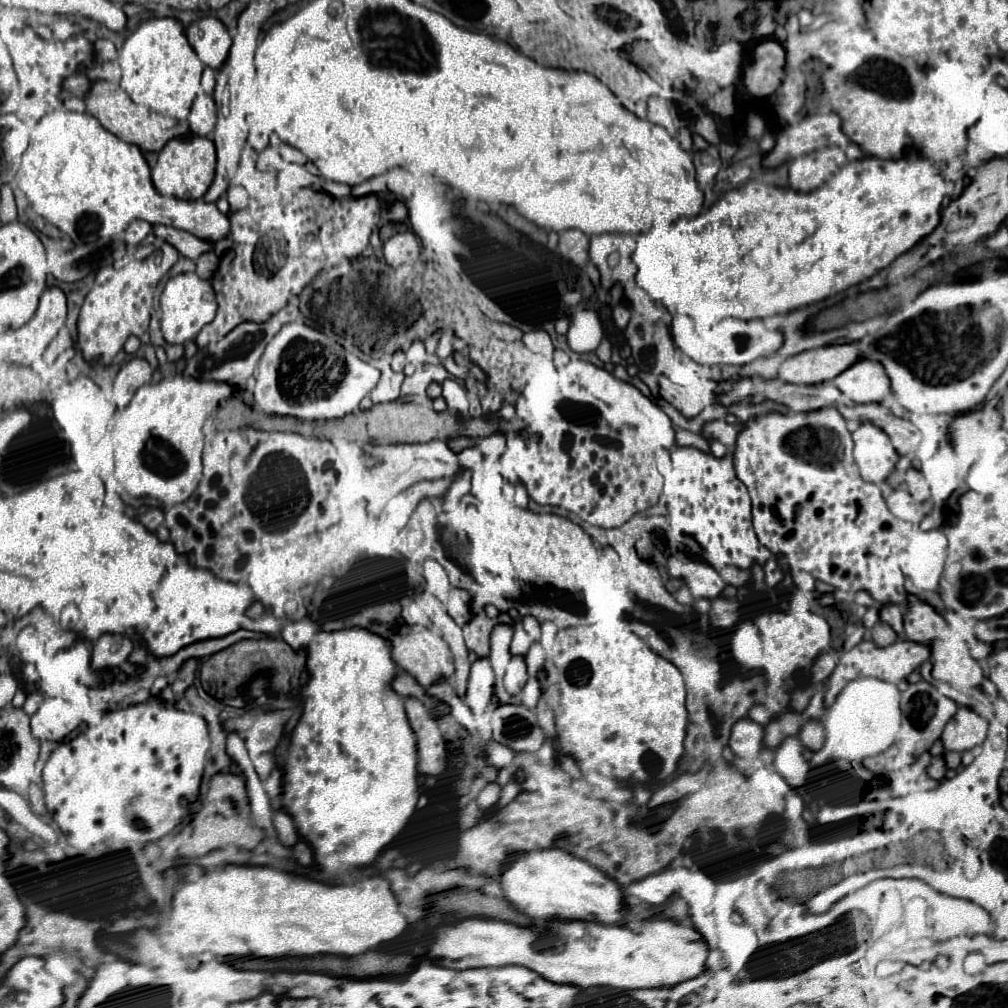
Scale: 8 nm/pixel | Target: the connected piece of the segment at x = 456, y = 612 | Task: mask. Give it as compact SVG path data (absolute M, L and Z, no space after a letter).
M451 589L447 599L447 611L457 625L463 625L471 619L469 615L469 593L463 589Z

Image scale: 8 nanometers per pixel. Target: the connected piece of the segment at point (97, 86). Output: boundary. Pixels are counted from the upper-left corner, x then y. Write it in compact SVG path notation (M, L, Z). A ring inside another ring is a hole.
M91 81L91 89L85 97L85 105L87 105L87 111L95 119L99 119L99 123L107 131L111 131L113 135L117 135L119 139L123 139L127 143L141 147L143 151L159 151L169 139L189 133L187 121L177 121L177 119L153 113L143 105L133 103L127 95L117 91L115 83L109 83L109 81Z

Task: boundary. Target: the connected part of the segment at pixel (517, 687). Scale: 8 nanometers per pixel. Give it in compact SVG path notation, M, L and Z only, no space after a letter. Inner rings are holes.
M515 655L505 671L505 689L511 693L511 695L519 695L521 689L525 687L527 683L527 665L525 665L525 659L521 655Z

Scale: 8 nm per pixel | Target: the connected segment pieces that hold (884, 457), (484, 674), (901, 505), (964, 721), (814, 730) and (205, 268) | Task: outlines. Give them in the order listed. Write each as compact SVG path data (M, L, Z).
M861 423L853 431L853 443L853 457L861 477L877 485L883 483L899 459L889 437L877 425Z
M487 657L477 659L471 665L471 675L469 675L469 683L467 683L467 693L465 693L465 703L473 709L473 711L483 711L493 695L493 669Z
M891 491L891 495L887 497L887 505L895 517L905 521L915 519L915 503L905 491Z
M959 707L955 717L947 723L941 741L945 751L967 751L981 745L987 737L987 719L969 707Z
M807 721L801 731L797 733L797 739L811 751L819 751L823 747L823 725L821 721Z
M213 251L203 253L203 255L197 259L197 275L199 275L201 279L209 279L215 269L217 269L217 255L215 255Z

